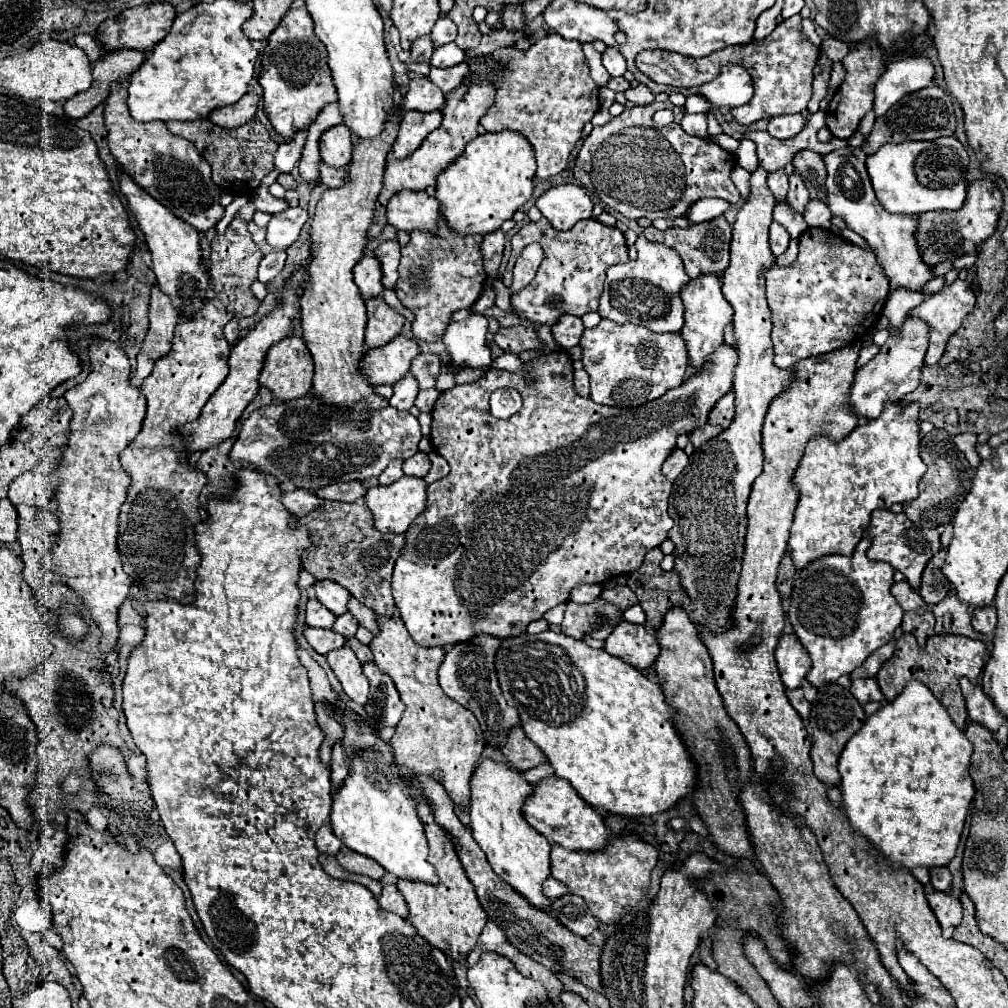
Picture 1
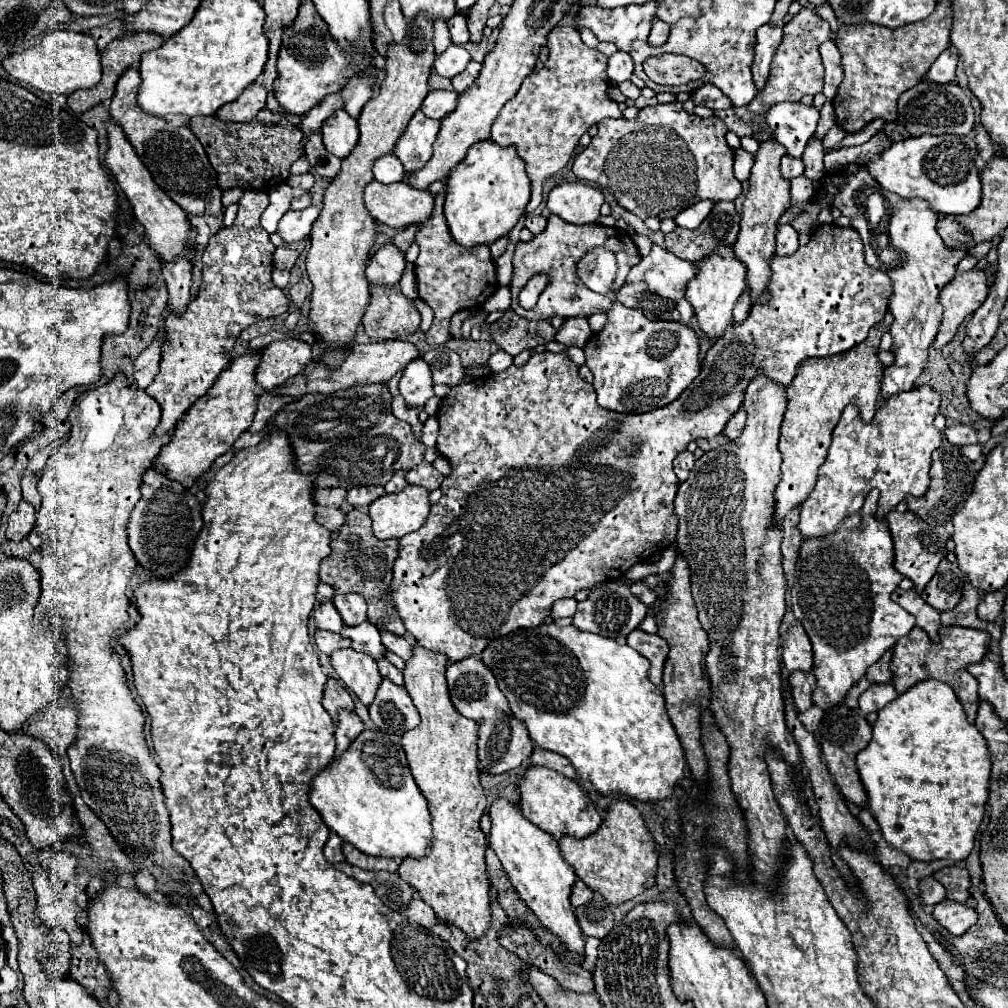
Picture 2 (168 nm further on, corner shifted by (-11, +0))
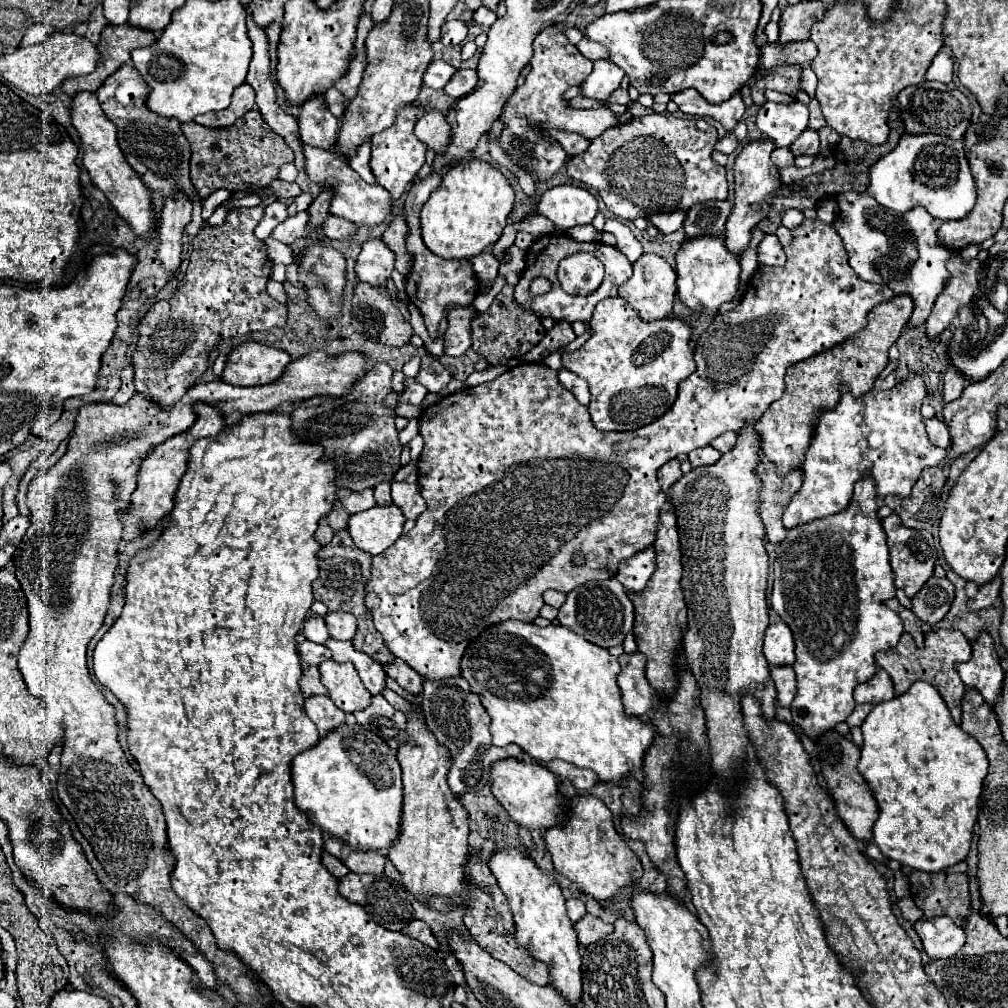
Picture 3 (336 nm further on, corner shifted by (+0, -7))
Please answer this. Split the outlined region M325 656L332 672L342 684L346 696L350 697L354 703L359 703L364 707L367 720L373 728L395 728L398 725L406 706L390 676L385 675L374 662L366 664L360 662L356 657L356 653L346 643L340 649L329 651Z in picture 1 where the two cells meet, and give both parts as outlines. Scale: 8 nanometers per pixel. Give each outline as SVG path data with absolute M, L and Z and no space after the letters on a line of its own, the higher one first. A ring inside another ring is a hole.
M345 643L340 649L333 649L325 656L346 696L364 706L369 697L369 680L363 673L363 663L358 660L353 649Z
M374 662L363 664L363 673L369 680L369 697L363 706L369 724L375 729L395 728L406 710L399 691Z

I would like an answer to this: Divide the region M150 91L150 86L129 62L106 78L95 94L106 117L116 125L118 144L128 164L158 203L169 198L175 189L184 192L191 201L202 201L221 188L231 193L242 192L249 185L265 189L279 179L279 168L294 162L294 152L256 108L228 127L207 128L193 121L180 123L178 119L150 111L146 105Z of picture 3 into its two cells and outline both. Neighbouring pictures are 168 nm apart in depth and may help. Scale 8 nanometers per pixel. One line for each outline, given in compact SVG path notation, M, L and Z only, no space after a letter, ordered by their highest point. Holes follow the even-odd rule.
M129 62L106 78L95 94L106 117L116 125L118 144L124 157L151 192L153 200L161 203L177 189L184 192L189 200L196 201L199 197L190 180L190 144L178 119L150 111L146 105L150 91L150 86Z
M256 108L228 127L207 128L191 121L181 123L181 129L190 144L190 180L200 201L221 188L231 193L242 192L249 185L265 189L279 179L279 168L295 159L282 136L268 126Z

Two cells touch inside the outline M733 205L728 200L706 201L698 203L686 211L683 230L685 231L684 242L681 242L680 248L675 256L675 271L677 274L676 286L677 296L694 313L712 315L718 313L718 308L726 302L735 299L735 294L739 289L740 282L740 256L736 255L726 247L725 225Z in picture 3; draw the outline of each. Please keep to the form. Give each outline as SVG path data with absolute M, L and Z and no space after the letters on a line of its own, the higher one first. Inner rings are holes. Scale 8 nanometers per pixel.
M728 200L698 203L686 211L685 239L695 236L725 235L725 225L733 205Z
M725 235L695 236L695 238L684 239L675 256L674 267L677 274L677 296L694 313L702 313L714 317L722 304L735 299L734 296L739 289L740 282L740 256L728 250Z

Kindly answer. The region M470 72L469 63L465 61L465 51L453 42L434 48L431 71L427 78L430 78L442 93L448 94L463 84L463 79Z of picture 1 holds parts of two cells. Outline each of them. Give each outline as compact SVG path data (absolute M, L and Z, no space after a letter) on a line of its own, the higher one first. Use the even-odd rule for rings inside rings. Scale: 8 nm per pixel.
M456 42L435 47L432 52L431 67L447 69L465 61L465 51Z
M462 61L460 64L447 69L431 67L430 74L428 74L427 78L430 78L430 81L435 83L442 90L442 93L448 94L463 84L463 79L470 72L469 63Z

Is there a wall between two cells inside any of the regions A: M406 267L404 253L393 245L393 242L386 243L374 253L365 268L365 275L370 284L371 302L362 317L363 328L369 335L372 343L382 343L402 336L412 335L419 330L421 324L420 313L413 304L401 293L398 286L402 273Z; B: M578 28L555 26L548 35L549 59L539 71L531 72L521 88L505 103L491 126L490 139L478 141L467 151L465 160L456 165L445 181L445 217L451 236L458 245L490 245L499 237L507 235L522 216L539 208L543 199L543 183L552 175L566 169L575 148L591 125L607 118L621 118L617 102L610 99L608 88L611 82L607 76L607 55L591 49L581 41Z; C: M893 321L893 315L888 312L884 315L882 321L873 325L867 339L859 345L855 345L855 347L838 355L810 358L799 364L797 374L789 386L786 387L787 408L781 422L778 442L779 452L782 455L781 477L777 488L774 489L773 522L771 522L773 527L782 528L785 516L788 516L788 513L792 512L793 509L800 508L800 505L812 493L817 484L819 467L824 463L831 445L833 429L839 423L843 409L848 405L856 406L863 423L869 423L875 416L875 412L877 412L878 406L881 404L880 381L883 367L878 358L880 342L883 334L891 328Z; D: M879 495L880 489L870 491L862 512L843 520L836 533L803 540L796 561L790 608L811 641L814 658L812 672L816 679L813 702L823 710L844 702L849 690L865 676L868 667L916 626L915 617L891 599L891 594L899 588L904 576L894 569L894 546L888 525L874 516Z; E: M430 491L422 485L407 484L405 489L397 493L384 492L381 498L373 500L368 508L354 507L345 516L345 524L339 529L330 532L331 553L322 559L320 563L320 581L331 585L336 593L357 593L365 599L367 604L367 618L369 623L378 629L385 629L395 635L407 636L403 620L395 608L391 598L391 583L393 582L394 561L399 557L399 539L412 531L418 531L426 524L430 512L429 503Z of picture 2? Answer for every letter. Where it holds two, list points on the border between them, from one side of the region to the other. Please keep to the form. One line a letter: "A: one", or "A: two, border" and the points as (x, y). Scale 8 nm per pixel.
A: two, border (370, 284), (384, 284), (397, 285)
B: two, border (490, 139), (502, 145), (511, 144), (524, 161), (530, 179), (526, 214)
C: one
D: one
E: two, border (368, 508), (367, 512), (371, 519), (372, 532), (381, 539), (396, 538), (398, 540)

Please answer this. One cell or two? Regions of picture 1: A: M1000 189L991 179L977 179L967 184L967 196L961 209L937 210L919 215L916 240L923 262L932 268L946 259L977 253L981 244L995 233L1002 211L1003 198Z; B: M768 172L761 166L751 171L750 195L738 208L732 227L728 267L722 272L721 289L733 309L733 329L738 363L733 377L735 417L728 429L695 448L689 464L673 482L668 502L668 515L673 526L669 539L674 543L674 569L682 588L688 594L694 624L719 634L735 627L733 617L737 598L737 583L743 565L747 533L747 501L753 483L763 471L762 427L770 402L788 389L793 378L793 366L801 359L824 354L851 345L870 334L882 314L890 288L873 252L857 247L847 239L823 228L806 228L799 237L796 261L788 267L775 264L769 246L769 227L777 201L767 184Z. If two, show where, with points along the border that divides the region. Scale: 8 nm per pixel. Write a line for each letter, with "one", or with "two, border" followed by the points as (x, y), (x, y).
A: one
B: two, border (775, 264), (763, 273), (772, 324), (772, 361), (780, 368), (792, 368)

